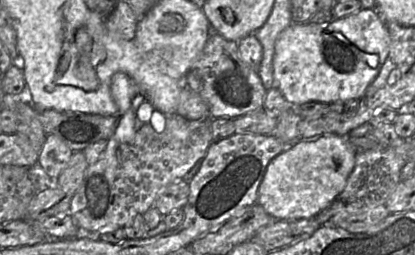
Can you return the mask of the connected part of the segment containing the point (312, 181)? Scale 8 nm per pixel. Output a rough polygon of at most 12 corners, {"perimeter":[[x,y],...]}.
{"perimeter":[[348,137],[303,139],[276,155],[257,204],[314,217],[339,197],[357,152]]}

